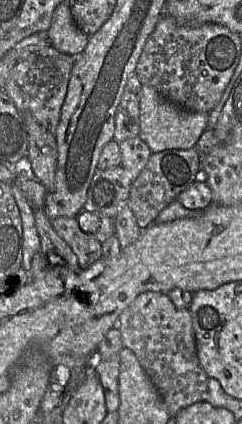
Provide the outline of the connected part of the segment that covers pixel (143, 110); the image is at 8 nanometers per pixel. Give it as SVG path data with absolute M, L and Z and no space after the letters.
M142 85L139 102L139 137L152 153L170 149L195 148L198 139L207 127L209 114L183 109L148 85Z

